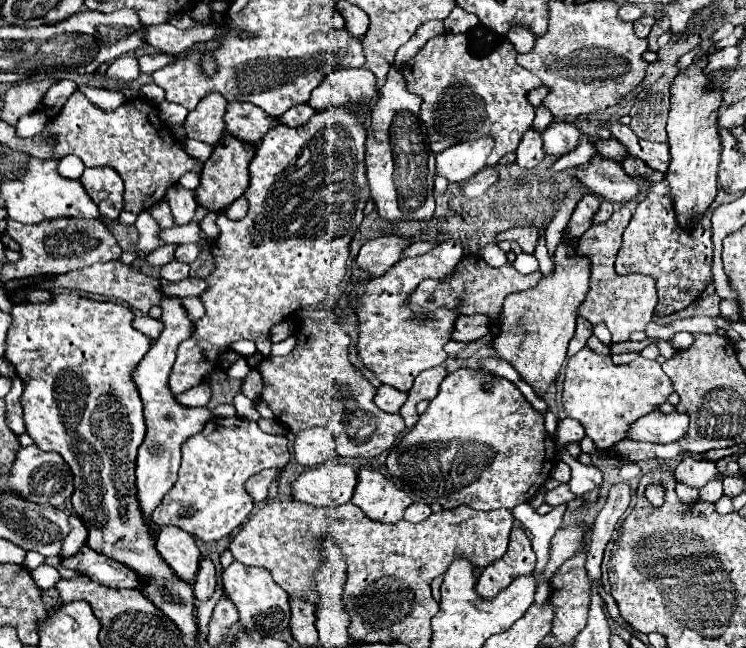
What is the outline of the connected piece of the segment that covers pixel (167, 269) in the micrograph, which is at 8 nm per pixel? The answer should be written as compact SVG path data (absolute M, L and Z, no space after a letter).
M173 260L161 268L161 278L169 280L169 282L179 282L187 276L189 276L189 264L183 264L179 260Z

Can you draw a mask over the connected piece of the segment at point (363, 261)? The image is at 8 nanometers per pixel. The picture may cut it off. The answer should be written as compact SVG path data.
M381 236L371 242L367 242L359 256L355 258L355 264L371 278L371 276L383 276L397 260L401 250L407 248L407 240L401 240L397 236Z

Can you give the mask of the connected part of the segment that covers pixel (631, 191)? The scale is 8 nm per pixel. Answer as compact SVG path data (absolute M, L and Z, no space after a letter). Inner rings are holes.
M595 154L589 160L587 168L577 166L575 178L581 180L585 186L593 188L601 198L617 202L617 204L631 202L635 196L639 196L643 188L643 180L629 178L623 172L621 164L617 164L615 160L603 158L599 154Z

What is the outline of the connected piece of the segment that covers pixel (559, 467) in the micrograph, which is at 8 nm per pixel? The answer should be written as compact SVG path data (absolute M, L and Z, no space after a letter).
M557 462L557 464L553 466L553 470L551 470L551 476L553 476L555 480L559 480L559 482L569 482L569 478L571 478L571 468L569 468L565 462Z

